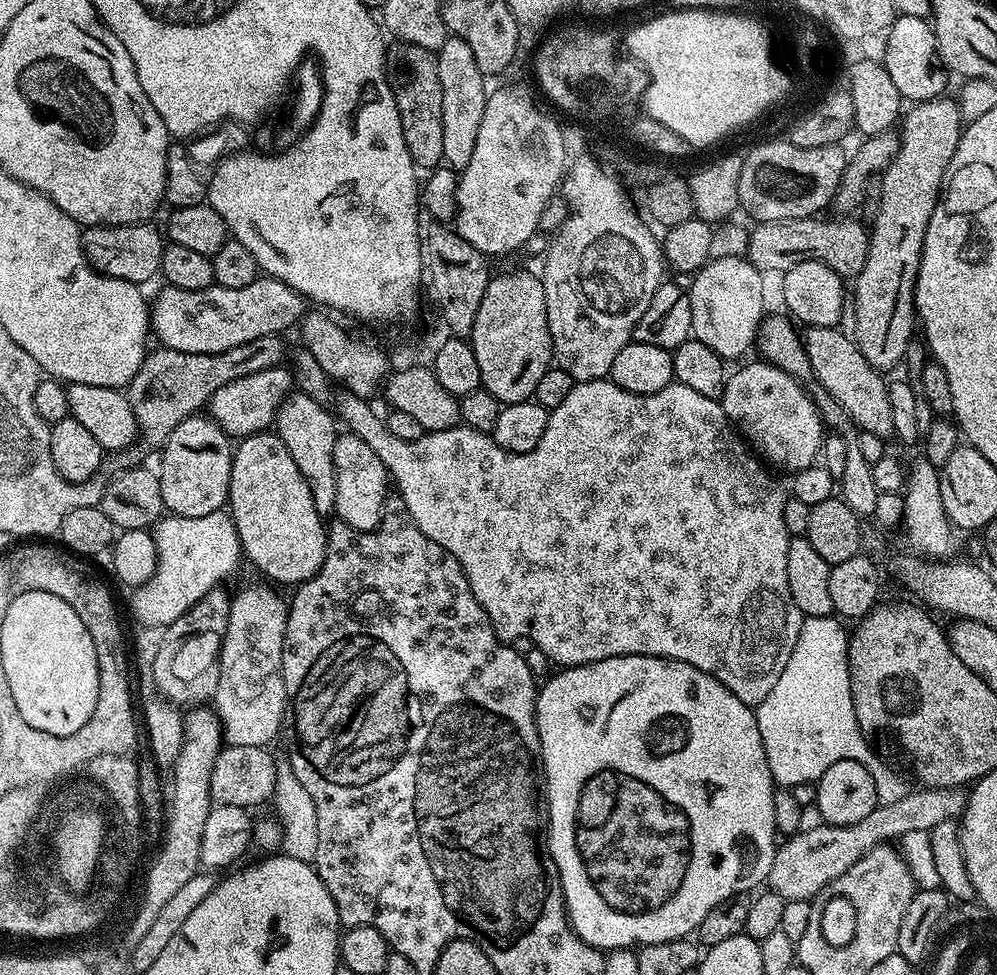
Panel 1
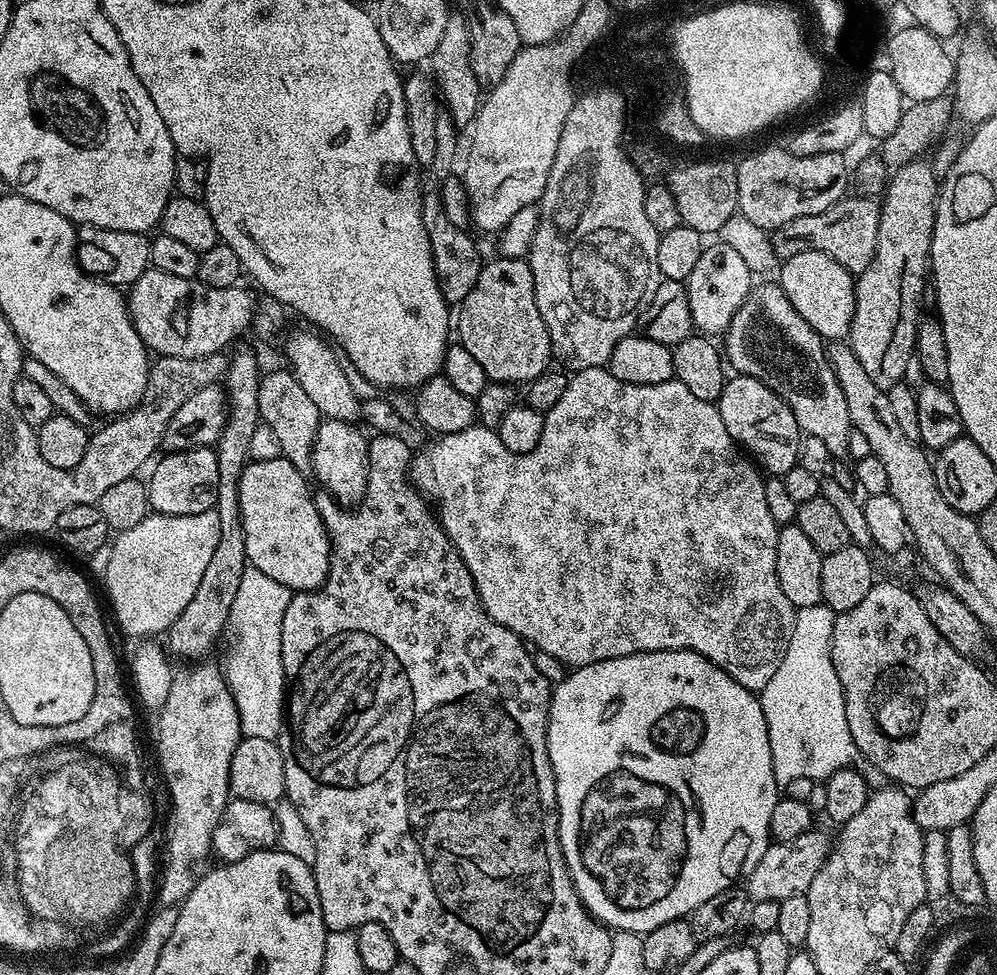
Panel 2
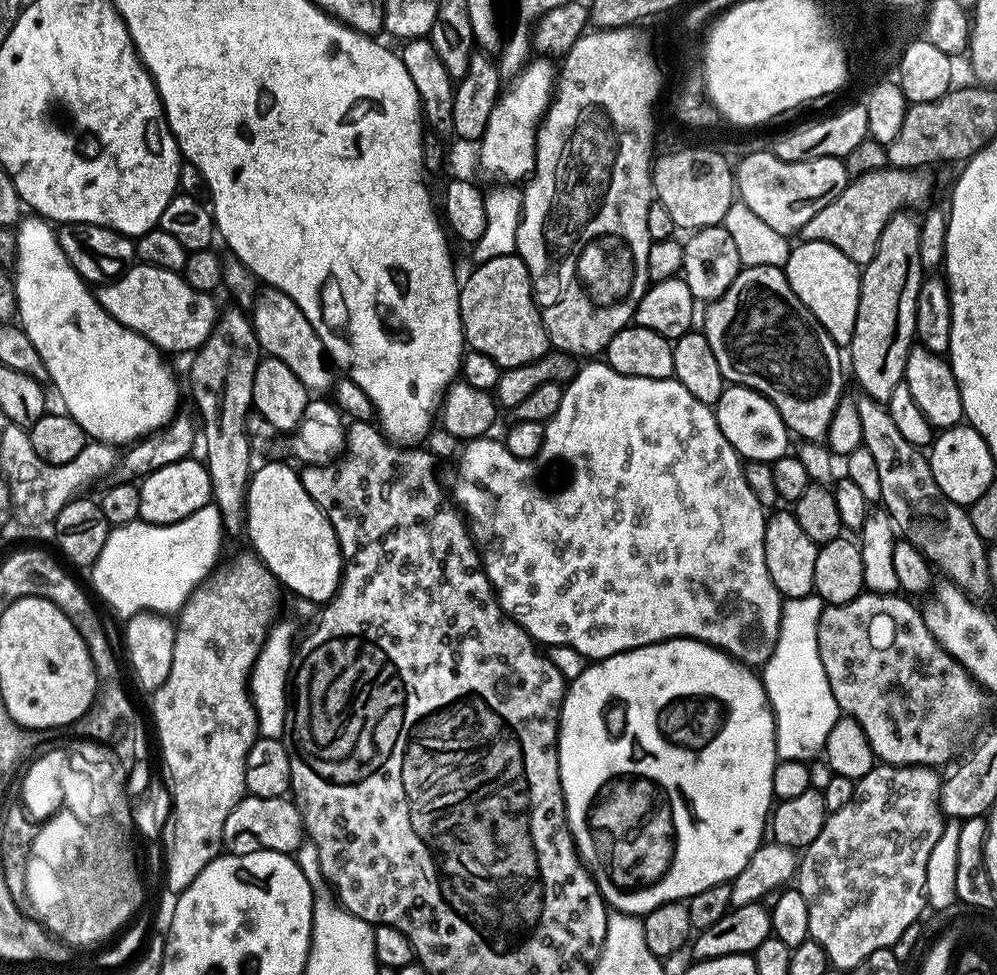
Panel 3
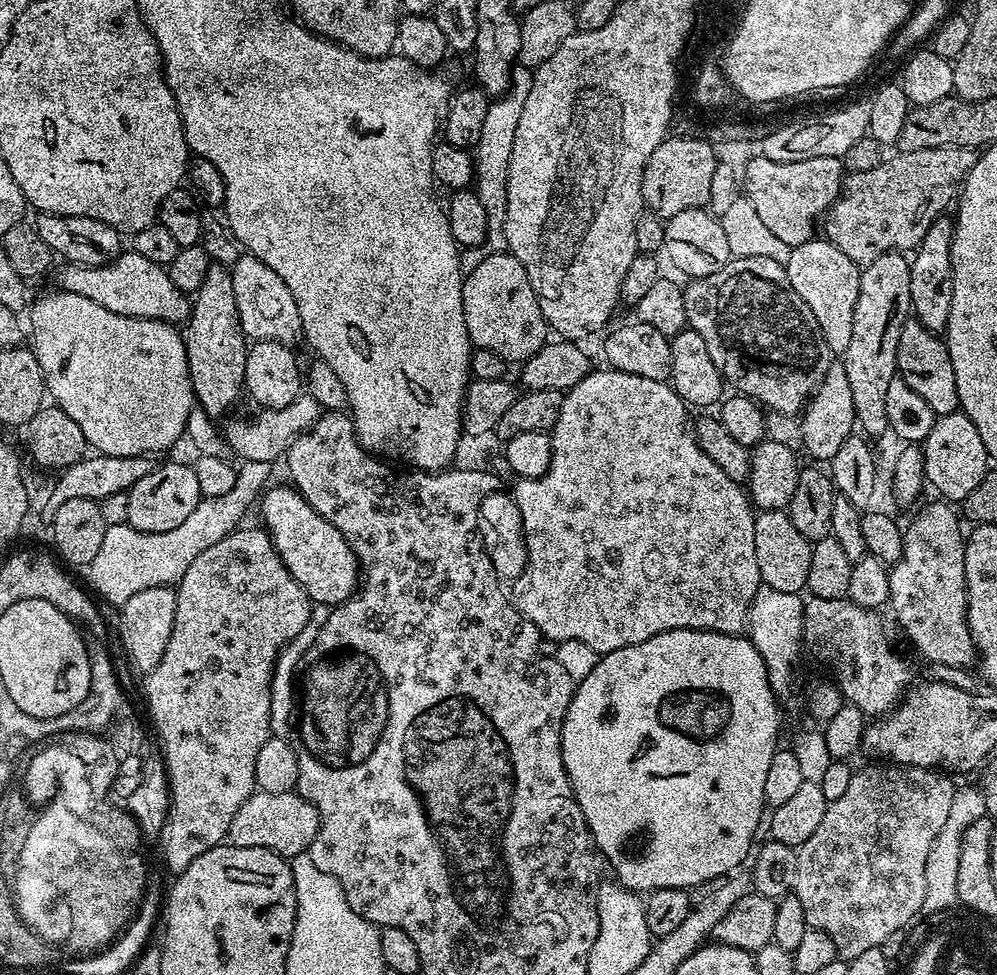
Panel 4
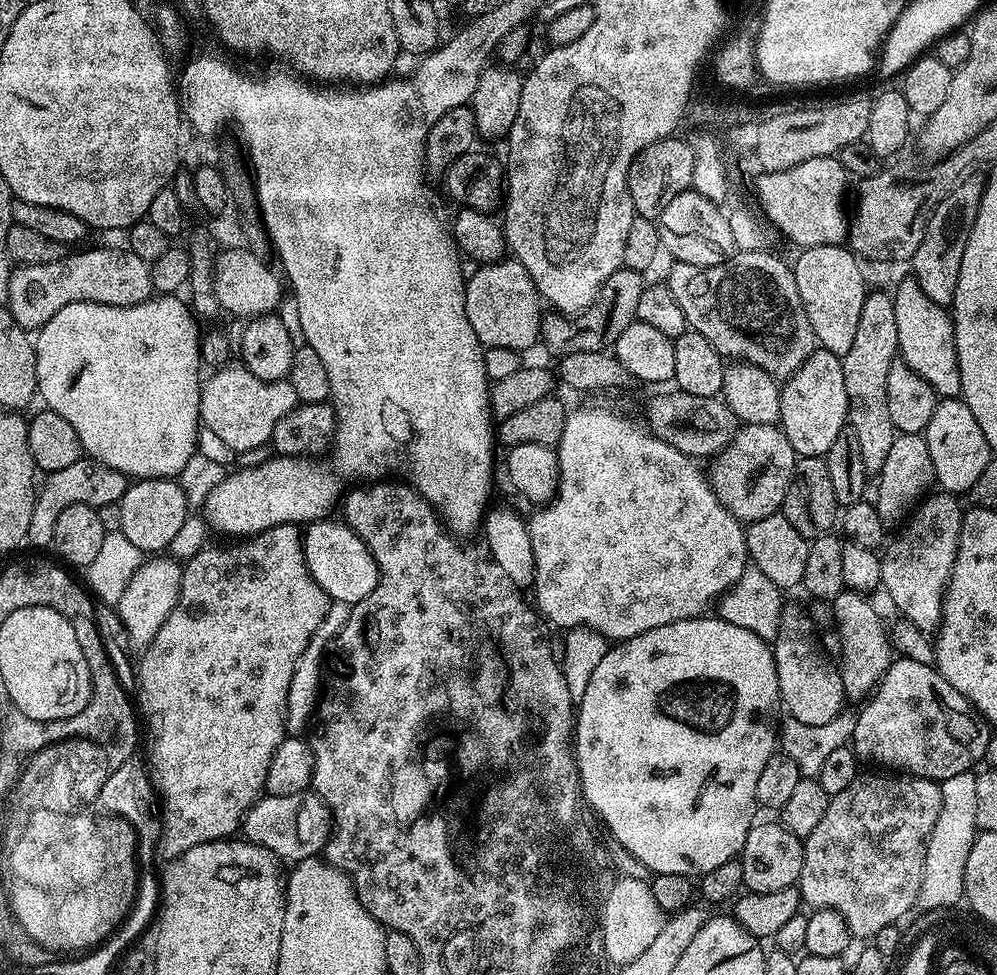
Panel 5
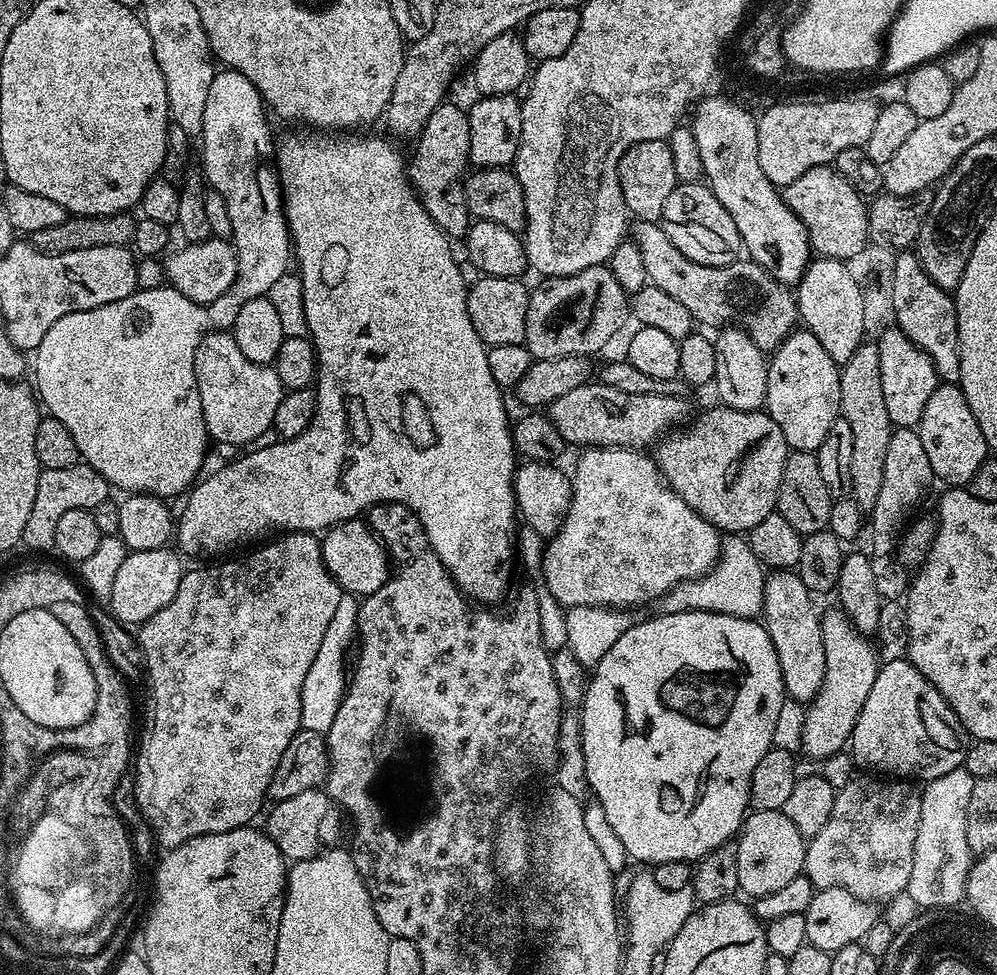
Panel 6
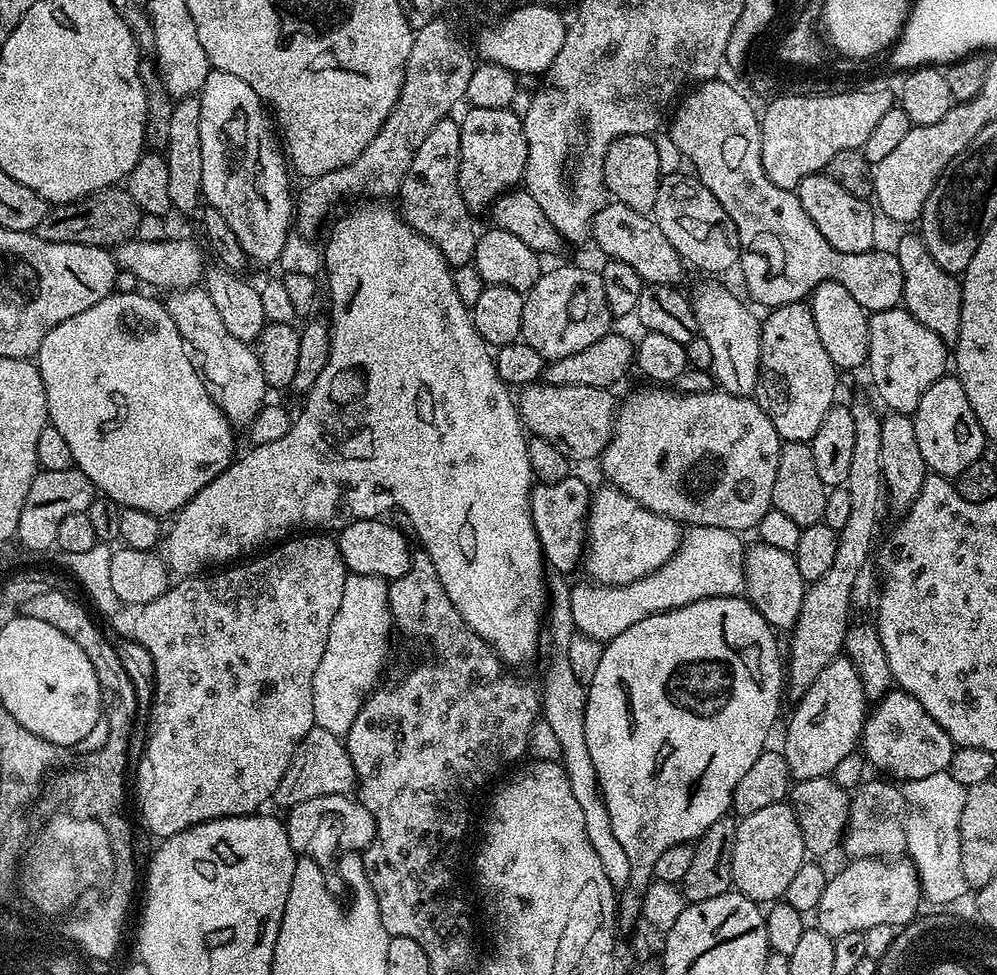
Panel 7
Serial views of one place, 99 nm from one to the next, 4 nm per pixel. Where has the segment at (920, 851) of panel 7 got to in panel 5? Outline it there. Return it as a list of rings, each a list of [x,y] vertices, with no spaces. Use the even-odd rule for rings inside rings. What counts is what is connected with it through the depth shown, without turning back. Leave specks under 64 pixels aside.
[[[969,770],[962,774],[954,774],[954,778],[946,778],[941,784],[942,810],[938,810],[938,822],[934,822],[934,830],[926,846],[926,858],[922,870],[922,886],[916,899],[921,909],[953,908],[964,899],[962,874],[966,871],[966,858],[970,855],[970,846],[974,846],[974,838],[978,831],[978,782],[977,773]]]

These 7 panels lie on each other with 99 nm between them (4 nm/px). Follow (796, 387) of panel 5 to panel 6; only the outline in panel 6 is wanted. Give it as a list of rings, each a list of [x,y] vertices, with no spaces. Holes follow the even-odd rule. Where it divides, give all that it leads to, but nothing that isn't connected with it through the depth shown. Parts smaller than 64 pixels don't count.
[[[807,330],[793,331],[784,343],[771,353],[768,360],[768,377],[766,378],[766,398],[764,408],[774,422],[778,422],[778,430],[782,430],[782,438],[786,438],[789,449],[794,452],[817,452],[830,434],[830,426],[841,419],[840,415],[840,370],[841,365],[826,354],[826,349],[814,334]]]

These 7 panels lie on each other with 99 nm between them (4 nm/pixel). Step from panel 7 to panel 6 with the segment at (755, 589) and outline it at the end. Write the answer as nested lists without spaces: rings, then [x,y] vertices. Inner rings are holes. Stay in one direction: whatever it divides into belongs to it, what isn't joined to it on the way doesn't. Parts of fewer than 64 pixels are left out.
[[[772,570],[764,578],[762,623],[774,642],[778,666],[782,670],[785,693],[796,700],[811,702],[826,670],[826,650],[820,629],[821,613],[812,605],[813,593],[806,590],[799,571]]]

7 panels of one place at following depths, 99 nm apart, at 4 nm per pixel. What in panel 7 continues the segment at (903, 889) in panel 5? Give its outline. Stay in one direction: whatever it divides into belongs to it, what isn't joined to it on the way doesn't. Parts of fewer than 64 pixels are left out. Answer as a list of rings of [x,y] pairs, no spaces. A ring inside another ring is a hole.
[[[865,779],[850,796],[850,812],[842,848],[843,851],[848,851],[850,854],[848,856],[852,858],[866,856],[900,858],[906,852],[904,793],[895,783],[889,782],[887,779],[876,779],[880,780]]]

